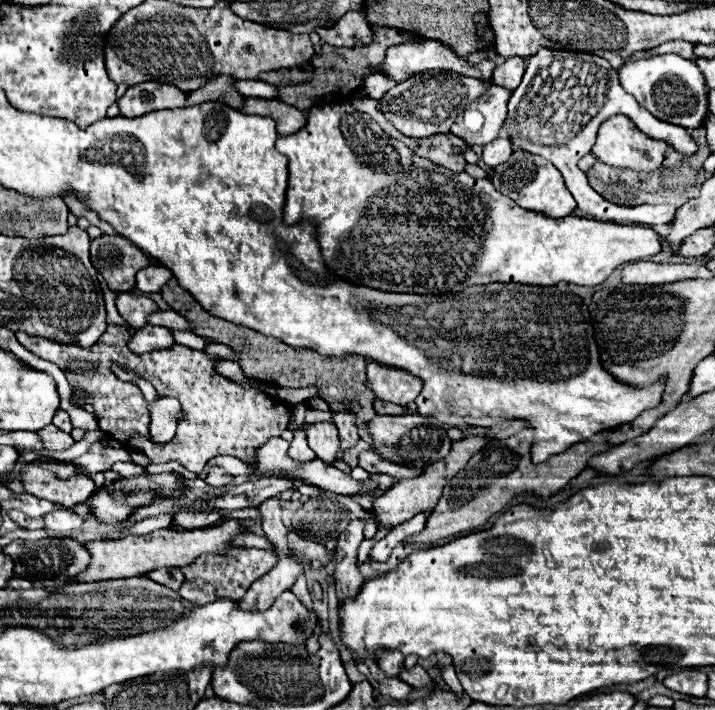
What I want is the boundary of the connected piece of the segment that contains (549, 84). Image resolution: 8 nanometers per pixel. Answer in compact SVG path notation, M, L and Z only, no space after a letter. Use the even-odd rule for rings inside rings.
M540 49L540 53L538 53L536 57L528 57L528 61L526 61L526 73L524 73L524 77L522 77L522 83L518 85L518 89L514 89L514 91L512 91L512 97L510 97L510 101L508 101L508 117L506 117L506 121L504 121L504 125L502 125L502 129L500 129L500 137L508 137L508 139L510 139L510 141L512 141L512 143L514 143L516 147L520 147L520 149L524 149L524 151L530 151L530 153L536 153L536 155L542 155L544 159L548 159L548 161L550 161L550 163L552 163L552 165L554 165L554 167L556 167L556 169L558 169L558 171L562 173L562 177L564 177L564 181L566 181L566 187L568 187L568 191L570 191L570 193L572 193L572 197L576 199L576 207L578 207L578 209L580 209L580 211L582 211L584 215L588 215L588 217L596 217L596 219L604 219L604 221L632 221L632 223L642 223L642 225L650 225L650 227L656 227L656 225L670 225L670 223L674 221L674 213L676 213L676 207L672 207L672 205L670 204L660 204L660 205L643 204L643 205L638 205L638 207L622 207L622 205L614 205L614 203L610 203L610 201L606 201L604 197L600 197L600 195L598 195L598 193L596 193L596 191L594 191L594 189L592 189L592 187L588 185L588 181L586 181L586 173L584 173L584 171L580 171L580 169L578 169L578 165L576 165L576 163L578 163L578 161L580 161L580 159L582 159L582 157L584 157L586 153L590 153L590 149L592 149L592 145L594 145L594 141L596 141L596 133L598 133L598 129L600 128L600 125L606 119L608 119L608 117L611 117L612 115L616 115L616 114L622 114L628 116L634 122L634 125L636 125L636 127L638 127L638 129L640 129L640 131L642 131L644 134L646 134L649 137L652 137L652 139L660 139L662 141L666 141L668 145L672 145L672 147L674 147L674 151L678 151L678 153L682 153L682 155L694 155L694 153L696 153L696 150L698 149L698 143L696 143L696 141L694 141L694 137L692 137L692 135L688 133L688 129L684 129L684 127L680 127L680 125L672 125L672 123L664 123L664 121L661 121L660 119L656 119L656 117L654 117L652 113L649 113L648 111L646 111L646 109L642 108L638 103L636 103L636 99L634 99L632 95L626 93L625 90L622 88L619 81L618 71L614 70L606 59L598 57L596 55L588 55L588 53L580 53L580 55L578 55L578 53L568 53L568 51L550 51L550 49ZM564 57L576 57L576 59L578 59L578 63L576 63L576 67L574 67L574 69L566 69L566 67L562 65L562 63L564 63ZM594 63L596 63L600 67L607 68L608 75L610 76L609 85L608 85L608 79L598 79L598 77L596 77L596 69L594 69L596 65L594 65ZM600 81L606 81L606 85L608 85L608 87L602 87L602 89L598 89L598 83L600 83Z

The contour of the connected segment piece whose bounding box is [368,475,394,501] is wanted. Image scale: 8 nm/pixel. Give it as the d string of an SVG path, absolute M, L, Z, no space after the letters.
M372 475L374 481L380 481L380 489L376 489L376 493L370 493L368 497L374 501L374 497L380 497L384 491L388 491L388 487L392 487L394 479L390 475Z

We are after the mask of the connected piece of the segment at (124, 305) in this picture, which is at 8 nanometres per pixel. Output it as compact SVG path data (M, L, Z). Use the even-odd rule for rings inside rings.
M120 293L116 297L116 309L120 317L132 327L140 329L146 323L148 313L156 311L156 303L146 297L146 295L136 295L136 293Z

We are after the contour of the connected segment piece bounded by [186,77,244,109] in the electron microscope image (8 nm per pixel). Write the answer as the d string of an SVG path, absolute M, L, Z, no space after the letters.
M212 77L212 81L208 81L204 87L188 93L186 105L220 101L232 109L240 109L244 97L240 97L240 93L236 93L236 89L232 89L232 83L234 83L232 77Z

